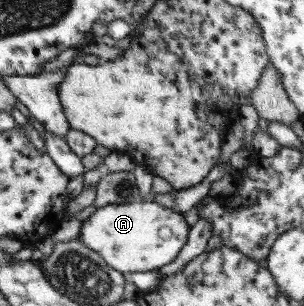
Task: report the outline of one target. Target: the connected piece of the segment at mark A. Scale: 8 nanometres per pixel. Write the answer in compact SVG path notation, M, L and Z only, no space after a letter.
M135 201L130 204L107 204L97 208L87 219L79 224L79 241L90 250L97 252L104 262L120 273L148 272L157 270L164 264L174 260L176 254L185 243L190 226L181 218L181 212L164 208L155 201Z

